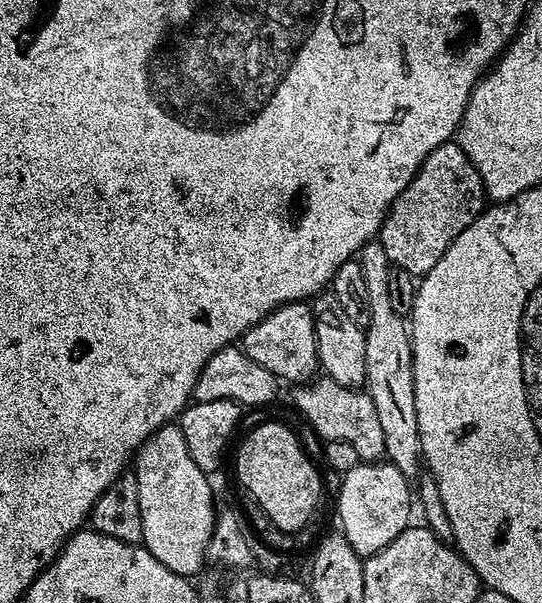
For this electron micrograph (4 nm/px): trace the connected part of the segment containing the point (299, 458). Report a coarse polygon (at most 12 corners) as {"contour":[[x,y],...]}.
{"contour":[[257,426],[235,477],[275,528],[312,524],[323,481],[298,435]]}

